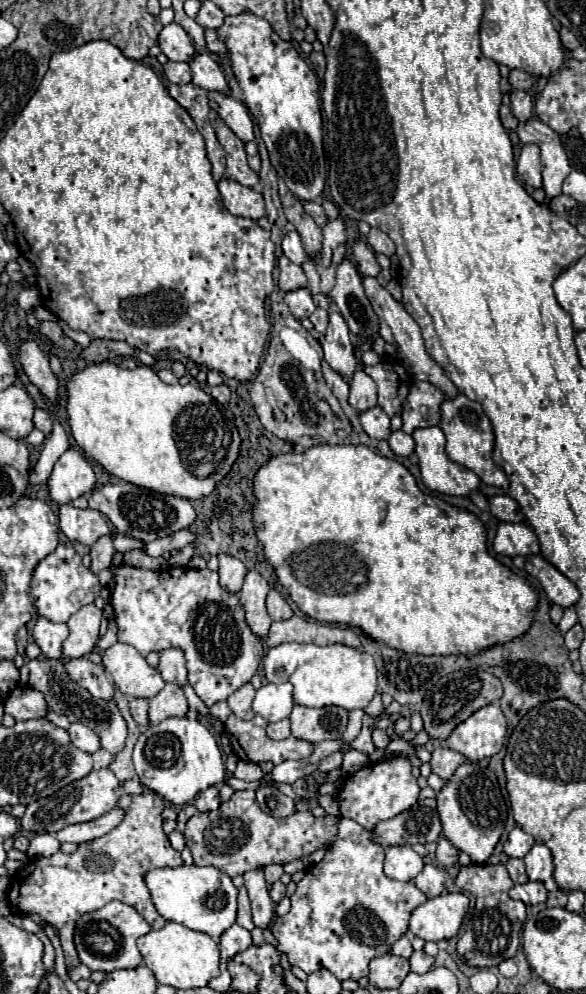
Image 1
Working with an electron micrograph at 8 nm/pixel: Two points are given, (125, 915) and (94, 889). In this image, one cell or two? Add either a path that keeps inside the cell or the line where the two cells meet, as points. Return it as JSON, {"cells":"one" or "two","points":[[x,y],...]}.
{"cells":"two","points":[[81,965],[80,957],[76,950],[74,934],[76,922],[84,914],[100,910],[108,902],[119,900],[135,908],[136,912],[153,929]]}

